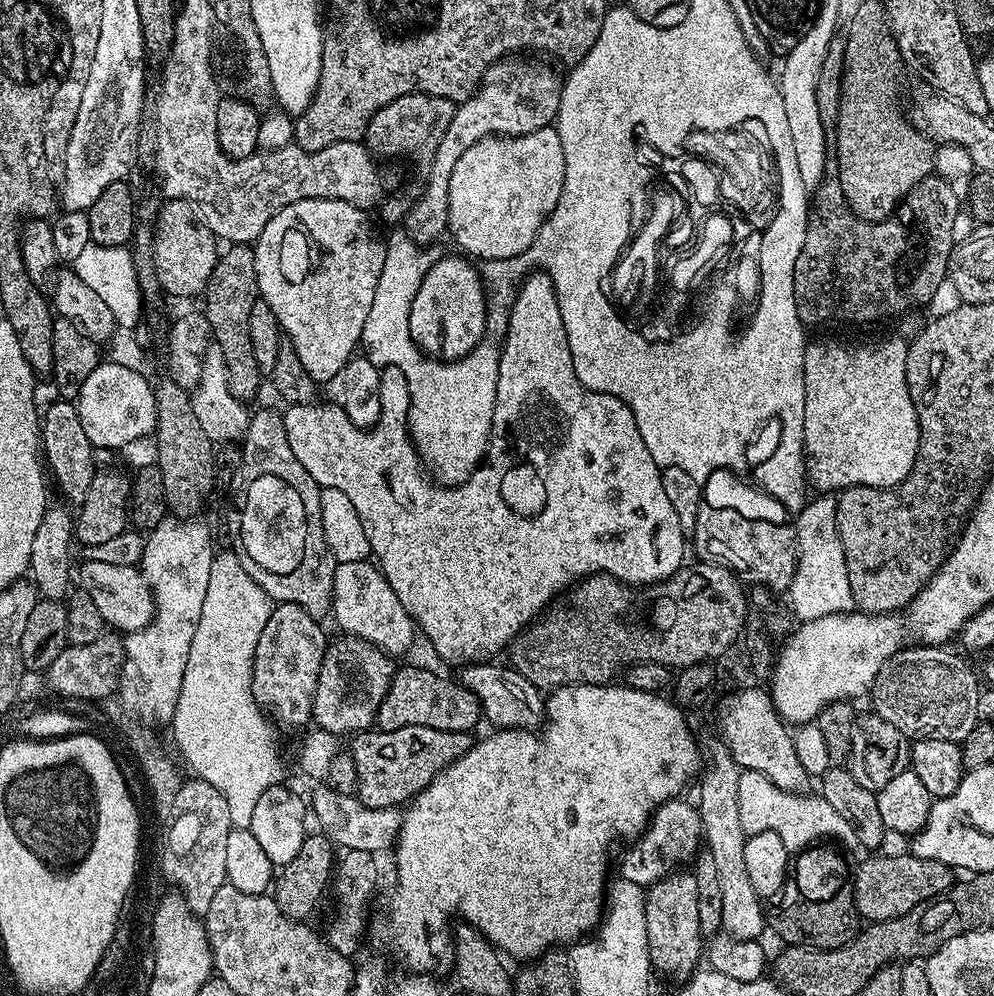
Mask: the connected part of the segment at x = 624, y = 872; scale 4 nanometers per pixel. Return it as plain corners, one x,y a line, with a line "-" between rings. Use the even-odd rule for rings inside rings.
684,798
668,800
661,808
656,809
647,828
635,837
633,848
628,848
620,856
620,873
623,879
641,886
657,884
670,872
685,867
687,862
695,861
702,848
704,827
699,807
695,803
687,804

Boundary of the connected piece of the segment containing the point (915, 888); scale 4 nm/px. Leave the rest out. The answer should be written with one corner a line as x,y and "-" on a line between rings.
911,854
905,856
876,856
873,860
864,860
860,864
860,869
855,869
852,881
852,896
856,899
857,913
865,921
875,922
878,920
889,920
898,918
902,914
910,914
920,904
926,904
929,900
944,895
952,889
954,883
954,869
946,866
937,860
930,858
918,858

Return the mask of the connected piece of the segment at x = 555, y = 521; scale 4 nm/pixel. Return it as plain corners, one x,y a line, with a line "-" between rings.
543,270
533,271
531,275
519,285
517,298
515,302
512,303
512,311
508,313
508,330
503,333
502,340
504,340
504,344
502,343
502,347
500,348
498,390
496,391
496,405
494,406
494,418
492,419
492,443
488,449
486,462
481,463
480,467
473,472
471,478
464,484
441,486
433,482
426,475
425,469
420,463
420,455
416,452
416,447
412,445
411,436
408,435
408,411
411,406
410,390
408,389
408,383
400,368
385,368
381,371
380,401
382,402
382,414
380,415
380,420
373,428
361,430
355,428
352,424
345,423
343,425
344,428
338,429
337,432
332,432
332,408
328,404
320,404
321,402
294,404
285,407
283,409
285,412
282,412
284,429
288,435
288,441
290,442
290,450
294,450
294,458
298,458
298,462
302,462
302,470
306,470
306,474
310,474
310,478
314,483
320,485
321,489
333,488
334,490
342,490
342,494
346,494
346,498
350,498
350,502
354,505
354,510
358,510
358,518
362,518
362,530
366,530
366,538
370,538
370,546
372,547
372,556
374,557
375,563
378,565
380,571
384,573
386,582
390,582
390,590
394,590
394,594
398,594
398,602
402,602
402,606
410,614
413,625
415,625
419,631
420,628
424,631
424,636
430,643
432,643
433,650
436,651
442,659
449,660
450,663
456,664
455,666
478,664
496,658
496,655
498,655
503,648
505,651
505,649
511,645
512,641
515,640
529,624
533,623
533,621
543,613
544,609
547,608
557,596
561,595
565,590
571,589
573,585
583,580
585,576
603,574
606,576
613,576
616,580
625,584
643,586
645,584
656,584
659,580
669,580
675,572
680,571
682,565
685,563
684,536
686,536
686,529
680,525
678,514
674,514
674,506
670,506
670,498
666,498
666,490
662,490
662,478
660,477
662,469
660,465
654,462
650,450
646,450
646,442
638,430
636,419
630,410
630,406
626,406
626,402
622,402
610,394
602,394
601,392
595,392
586,386
582,386
582,382
574,370
574,358
570,354
570,342
566,338
566,326
562,322
562,314
558,310
558,298
556,297
556,291
552,285
552,277
549,276
547,272

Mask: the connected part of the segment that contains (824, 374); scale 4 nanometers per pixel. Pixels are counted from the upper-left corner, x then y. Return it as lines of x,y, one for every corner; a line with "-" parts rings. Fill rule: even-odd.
888,336
885,340
820,340
805,347
804,463
813,489
836,494
846,488
895,488
910,474
920,445
920,423
906,382
909,343
909,337

